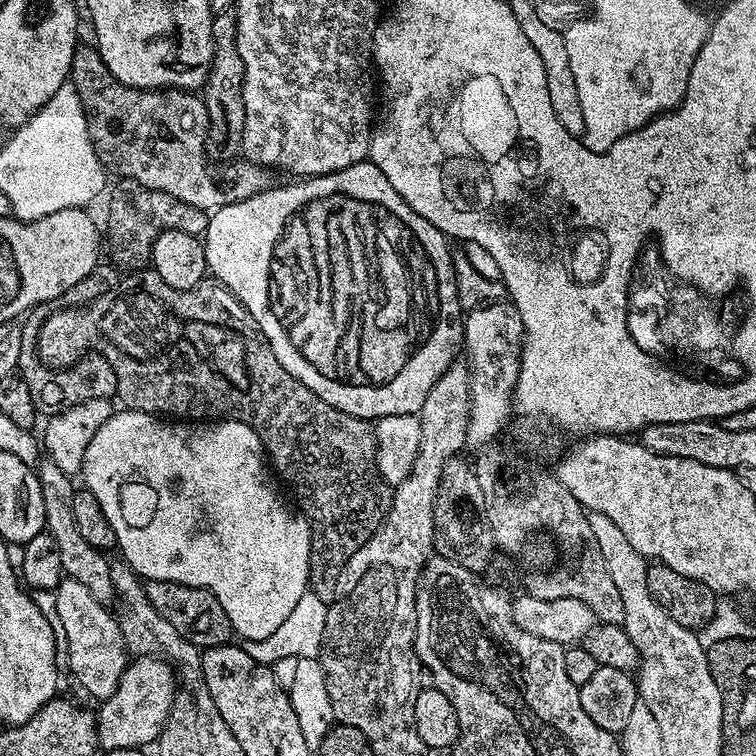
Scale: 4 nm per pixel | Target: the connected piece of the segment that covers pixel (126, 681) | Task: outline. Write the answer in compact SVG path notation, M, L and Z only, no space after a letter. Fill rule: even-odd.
M137 656L125 667L118 686L99 705L96 743L105 753L123 748L143 749L157 739L176 697L178 676L173 665L159 656Z

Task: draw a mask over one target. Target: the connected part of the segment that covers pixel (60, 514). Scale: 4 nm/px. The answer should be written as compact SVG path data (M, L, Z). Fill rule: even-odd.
M44 458L35 466L35 474L38 482L41 484L42 501L45 507L45 524L44 527L48 535L54 538L54 546L58 546L58 558L63 575L70 580L82 582L94 598L108 602L113 599L112 579L110 570L112 565L109 557L101 549L92 548L86 538L82 538L82 533L78 530L78 522L74 522L72 507L74 506L74 494L77 489L72 485L73 477L62 474L54 462Z

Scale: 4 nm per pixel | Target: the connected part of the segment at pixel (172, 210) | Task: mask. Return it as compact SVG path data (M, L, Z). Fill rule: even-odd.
M121 179L119 183L108 200L106 244L107 247L108 244L112 247L111 259L121 269L143 269L152 259L152 246L158 234L166 230L182 230L191 236L203 237L204 231L208 229L209 213L198 206L190 206L171 194L162 194L162 190L150 190L150 186L142 186L133 180Z

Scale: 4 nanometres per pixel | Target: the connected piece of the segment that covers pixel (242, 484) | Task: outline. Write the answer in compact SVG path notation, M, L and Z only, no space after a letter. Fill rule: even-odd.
M127 410L113 411L111 418L102 424L98 434L90 438L90 446L86 446L86 458L80 467L85 485L107 486L112 490L122 490L128 495L128 528L132 528L132 540L136 536L144 536L144 544L132 544L132 561L128 564L135 570L136 575L149 580L165 580L166 582L178 582L186 586L198 586L208 588L218 602L222 602L222 610L232 623L232 631L237 637L244 640L261 640L269 634L274 634L286 618L290 618L290 610L298 606L298 602L309 591L308 571L312 569L312 530L308 527L308 521L291 503L280 497L276 489L278 485L274 469L264 451L264 443L258 438L258 434L250 426L246 426L237 420L217 419L215 422L173 422L168 418L157 419L155 415L144 412Z

